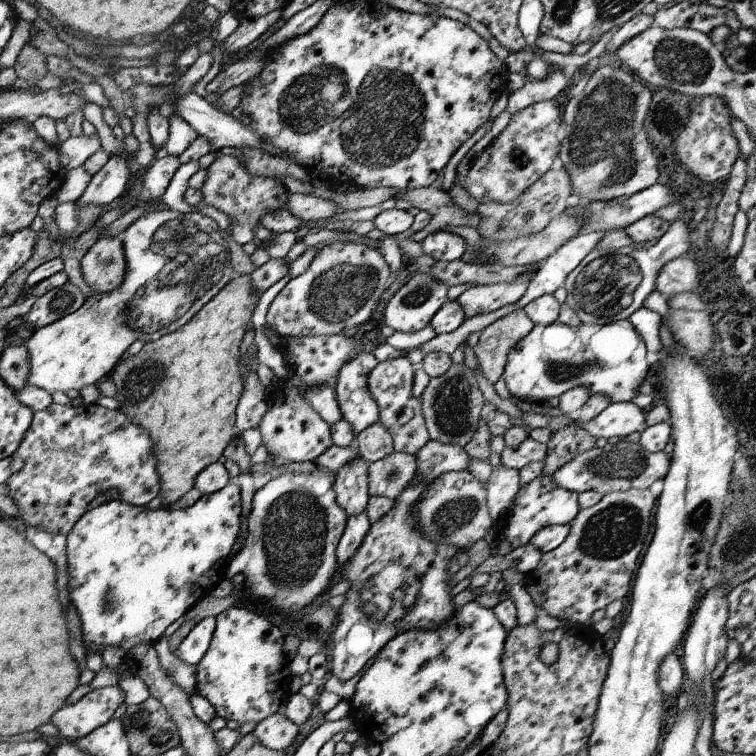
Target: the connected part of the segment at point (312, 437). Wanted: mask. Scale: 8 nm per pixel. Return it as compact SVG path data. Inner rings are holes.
M376 334L368 335L361 340L342 335L312 335L299 337L291 340L283 340L282 351L294 354L294 358L286 360L288 375L279 378L277 382L270 385L266 392L266 402L269 406L267 413L262 417L259 424L261 432L262 447L268 453L275 456L279 464L291 462L315 462L320 455L328 450L333 444L331 428L324 419L312 409L310 404L302 399L302 390L327 384L334 386L339 370L344 363L354 358L362 351L373 352L382 341Z

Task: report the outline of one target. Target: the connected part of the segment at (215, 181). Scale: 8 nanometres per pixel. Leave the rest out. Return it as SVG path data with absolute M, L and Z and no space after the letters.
M220 152L207 168L207 176L201 191L205 204L214 206L227 214L231 220L230 223L232 222L231 236L241 245L252 241L255 236L253 228L259 225L260 217L263 214L286 208L289 194L280 180L250 174L246 167L239 163L238 158L232 153L224 154L224 152Z

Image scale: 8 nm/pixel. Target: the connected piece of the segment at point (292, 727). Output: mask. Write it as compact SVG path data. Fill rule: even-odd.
M283 711L261 720L253 730L256 738L268 748L284 751L298 736L298 725L287 718Z

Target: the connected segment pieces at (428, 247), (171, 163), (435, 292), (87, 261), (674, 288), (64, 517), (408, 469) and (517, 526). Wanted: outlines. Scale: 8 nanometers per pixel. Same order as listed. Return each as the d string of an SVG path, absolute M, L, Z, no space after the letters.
M446 230L432 233L420 243L424 254L428 254L436 261L460 260L468 249L467 242L462 236Z
M167 155L159 160L153 160L146 168L142 186L151 198L160 198L170 184L175 172L180 168L179 157Z
M421 268L387 302L385 324L403 333L422 330L446 302L448 288L447 284L426 275Z
M110 237L98 239L80 257L80 272L84 282L94 292L116 290L127 274L124 239Z
M678 257L669 260L657 274L657 290L665 298L672 298L680 292L703 292L700 290L701 277L695 262Z
M51 403L45 410L37 412L34 416L31 428L28 430L19 450L16 452L16 454L21 456L22 460L24 460L24 465L18 472L10 475L10 478L8 478L6 482L8 496L16 503L17 516L14 518L22 520L26 527L43 529L49 533L68 535L78 520L84 516L84 513L88 510L90 502L92 502L92 500L99 494L104 494L112 489L117 491L117 497L125 503L139 507L146 507L148 502L153 498L156 498L160 492L159 473L156 459L151 451L152 447L155 447L155 445L143 427L135 425L124 413L121 413L119 409L110 410L94 403L87 405L83 404L79 407Z
M392 451L383 459L369 464L369 495L396 499L416 474L414 455Z
M540 475L532 480L532 482L521 483L514 497L510 514L503 521L503 527L501 527L503 531L501 534L507 539L512 548L515 549L528 544L532 536L544 527L570 524L571 520L576 518L581 509L578 495L579 493L576 491L571 491L557 485L553 475Z

